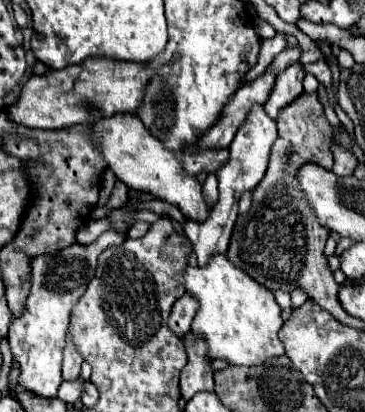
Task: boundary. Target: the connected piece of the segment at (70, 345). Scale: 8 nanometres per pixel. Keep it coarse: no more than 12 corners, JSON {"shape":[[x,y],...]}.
{"shape":[[66,333],[62,375],[66,381],[80,377],[82,355]]}

